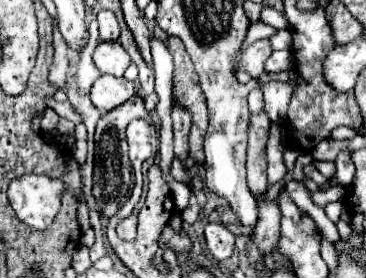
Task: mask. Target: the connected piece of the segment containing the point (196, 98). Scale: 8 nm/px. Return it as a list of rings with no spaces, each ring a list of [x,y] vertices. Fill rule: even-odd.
[[[178,37],[168,39],[168,49],[174,57],[174,103],[192,115],[190,127],[190,157],[204,163],[204,135],[208,129],[208,109],[204,93],[198,85],[198,73]]]

